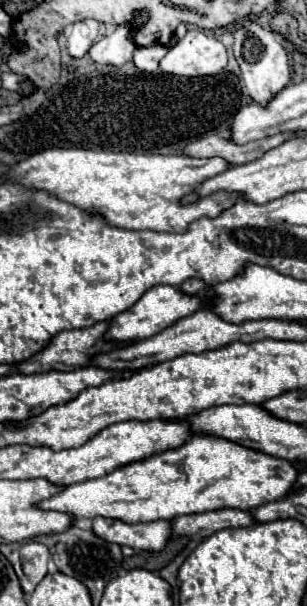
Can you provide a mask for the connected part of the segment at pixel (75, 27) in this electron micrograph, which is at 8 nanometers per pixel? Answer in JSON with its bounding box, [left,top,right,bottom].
[65,19,99,59]

